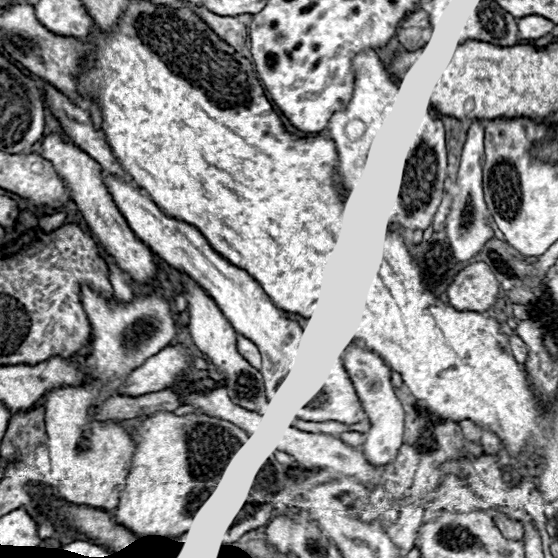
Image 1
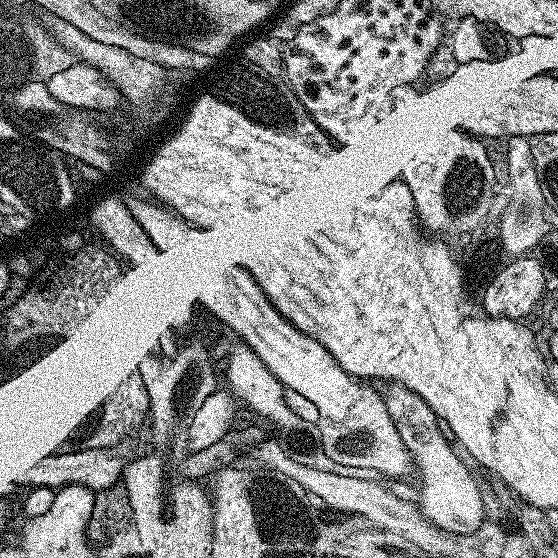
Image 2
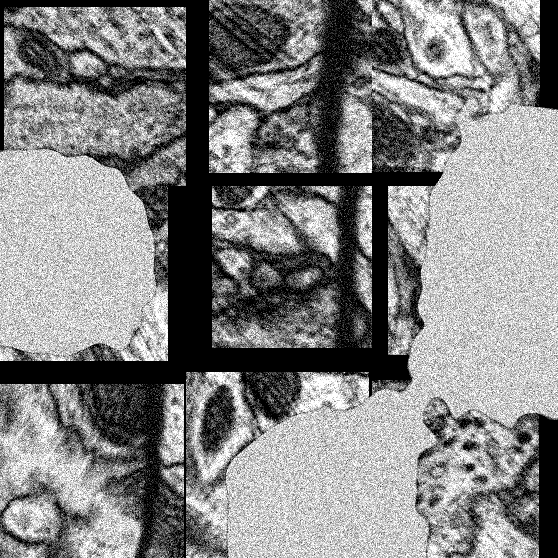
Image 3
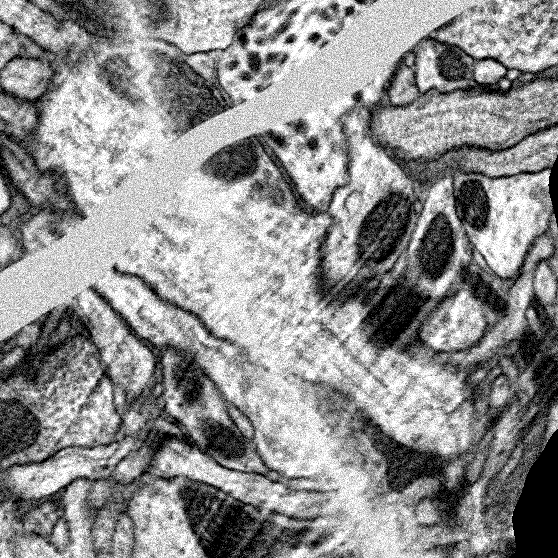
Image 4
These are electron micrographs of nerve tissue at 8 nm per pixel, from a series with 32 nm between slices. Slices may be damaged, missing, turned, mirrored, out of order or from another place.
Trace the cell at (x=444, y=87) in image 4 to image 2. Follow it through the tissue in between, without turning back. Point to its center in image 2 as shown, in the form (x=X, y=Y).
(x=475, y=41)

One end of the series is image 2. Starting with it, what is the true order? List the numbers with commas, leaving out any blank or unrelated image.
2, 1, 3, 4

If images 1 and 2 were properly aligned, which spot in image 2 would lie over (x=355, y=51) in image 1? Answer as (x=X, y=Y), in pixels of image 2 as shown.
(x=389, y=84)

